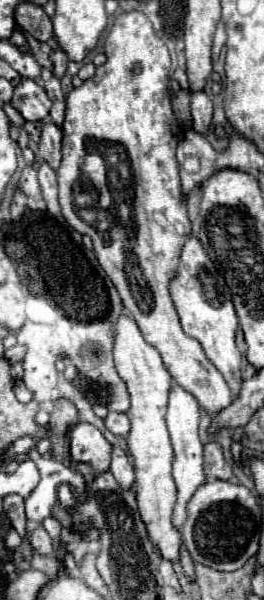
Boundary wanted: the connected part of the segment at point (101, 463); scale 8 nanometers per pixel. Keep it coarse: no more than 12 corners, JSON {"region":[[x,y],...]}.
{"region":[[92,424],[70,430],[70,454],[110,470],[112,444]]}

